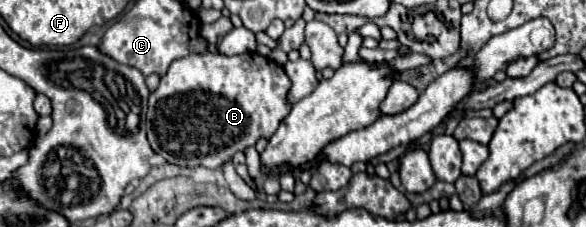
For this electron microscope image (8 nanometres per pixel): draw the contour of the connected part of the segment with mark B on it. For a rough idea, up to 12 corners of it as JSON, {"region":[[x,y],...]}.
{"region":[[191,53],[149,95],[147,137],[217,169],[287,117],[259,53]]}

